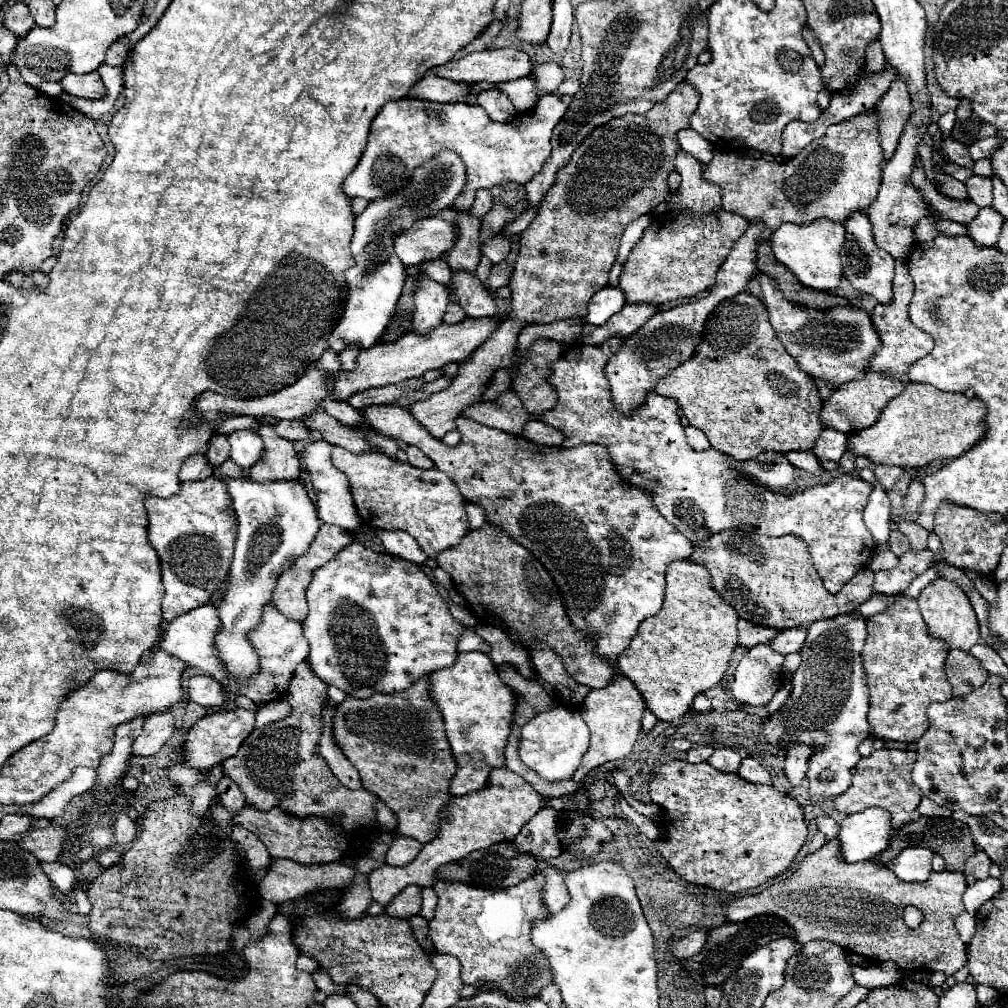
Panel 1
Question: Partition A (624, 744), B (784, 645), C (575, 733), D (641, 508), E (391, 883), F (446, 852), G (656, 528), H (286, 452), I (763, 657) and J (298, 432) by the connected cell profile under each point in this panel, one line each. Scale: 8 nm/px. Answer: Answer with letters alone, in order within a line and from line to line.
A
B
C
D G
E F
H
I
J

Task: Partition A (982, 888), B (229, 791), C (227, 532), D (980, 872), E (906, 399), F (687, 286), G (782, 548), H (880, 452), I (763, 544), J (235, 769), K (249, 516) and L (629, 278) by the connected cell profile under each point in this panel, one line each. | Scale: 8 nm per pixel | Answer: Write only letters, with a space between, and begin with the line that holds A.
A
B
C
D
E H
F L
G I
J
K

